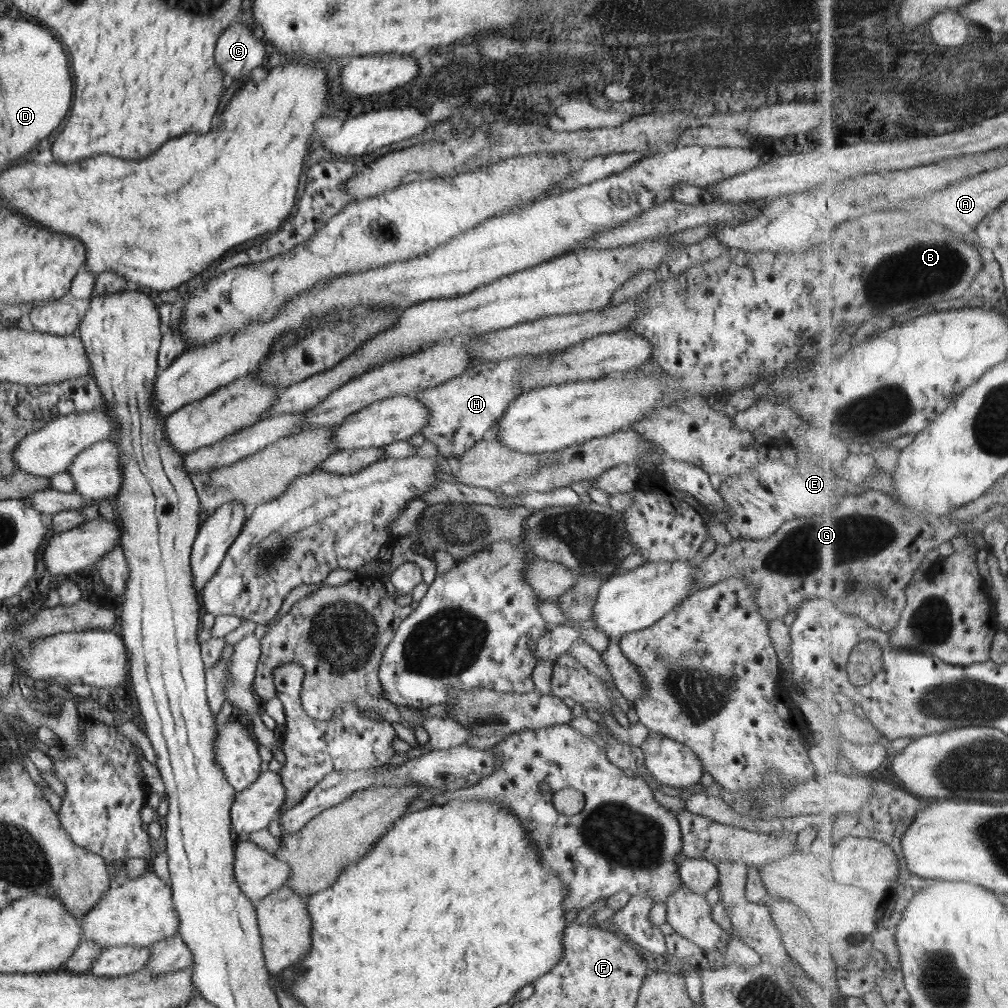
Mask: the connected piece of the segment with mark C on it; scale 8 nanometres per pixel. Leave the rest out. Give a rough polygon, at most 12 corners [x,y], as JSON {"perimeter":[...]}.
{"perimeter":[[238,22],[220,36],[214,58],[228,76],[261,66],[265,45]]}

